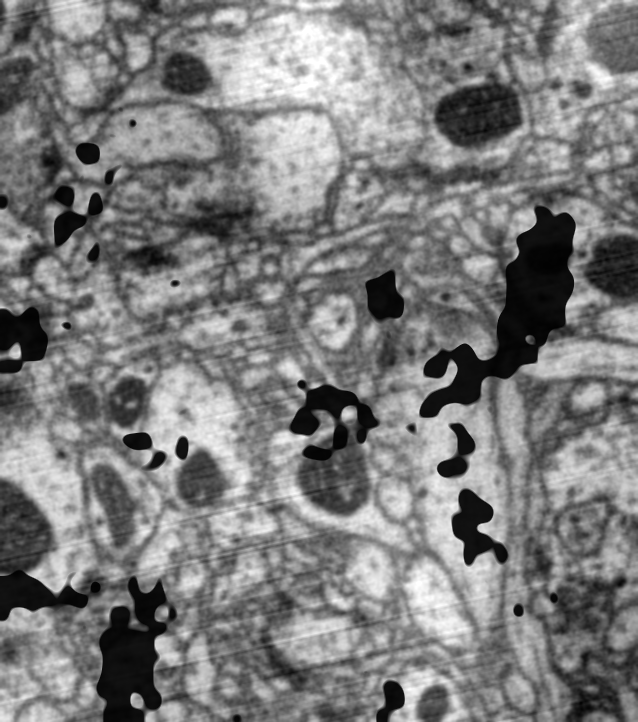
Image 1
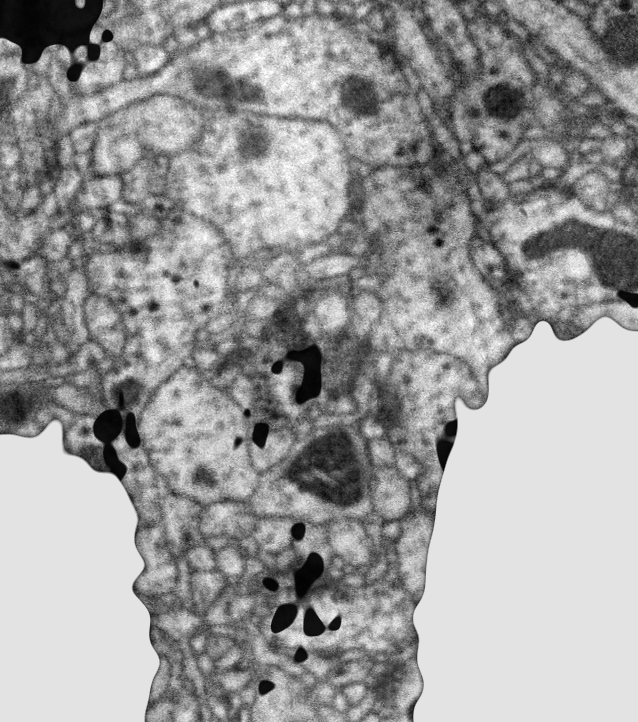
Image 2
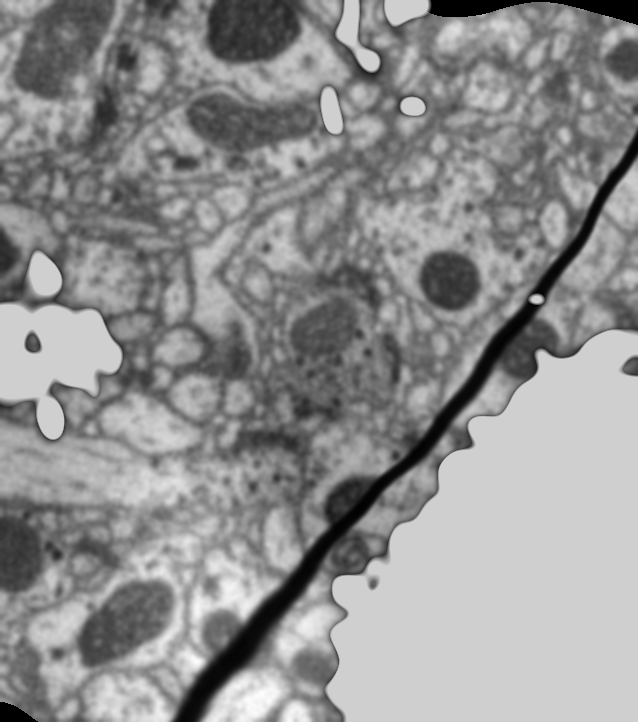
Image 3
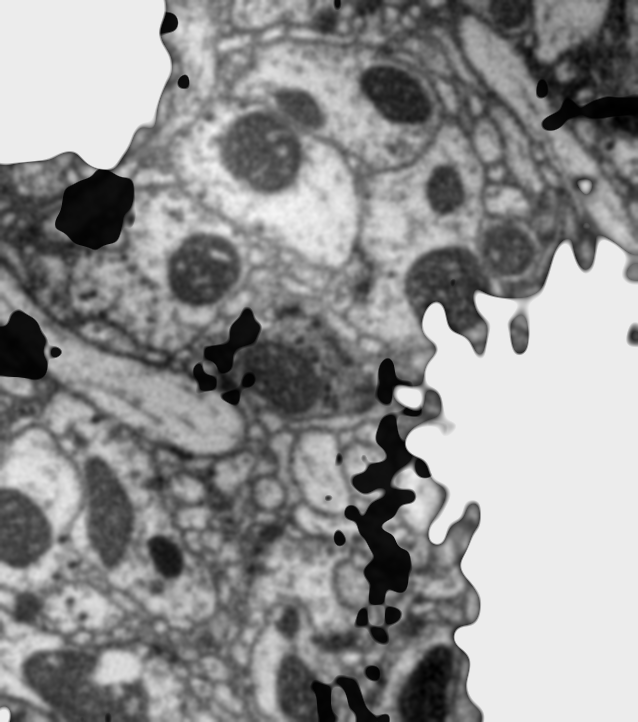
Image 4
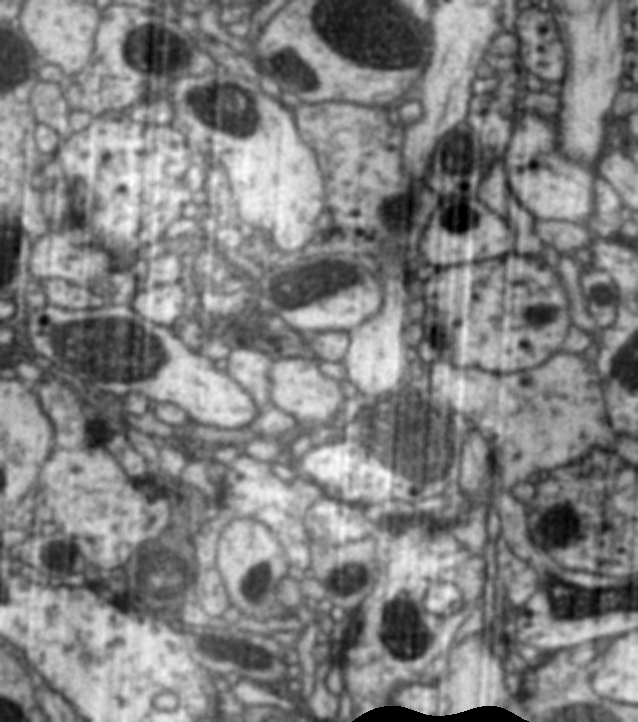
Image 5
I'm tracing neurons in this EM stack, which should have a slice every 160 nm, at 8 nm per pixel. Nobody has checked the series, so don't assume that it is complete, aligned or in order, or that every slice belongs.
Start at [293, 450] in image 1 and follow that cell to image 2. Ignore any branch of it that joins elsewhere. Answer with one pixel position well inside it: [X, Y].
[271, 450]

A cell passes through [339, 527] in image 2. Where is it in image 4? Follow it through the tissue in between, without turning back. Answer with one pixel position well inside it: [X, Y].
[316, 462]

